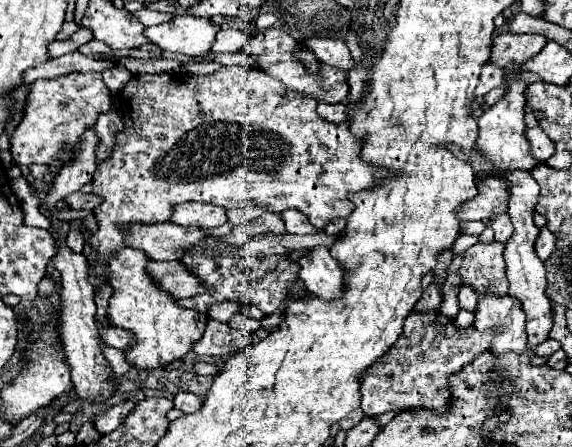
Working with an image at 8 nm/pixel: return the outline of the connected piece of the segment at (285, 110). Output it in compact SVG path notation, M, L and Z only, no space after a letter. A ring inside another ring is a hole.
M223 67L219 73L213 75L205 75L205 77L191 77L191 75L183 75L183 73L163 73L163 75L133 75L131 81L125 85L123 93L121 93L121 109L125 115L125 129L123 133L117 133L117 145L113 149L113 155L109 161L101 163L99 171L93 177L93 193L103 197L103 203L95 209L95 219L99 223L99 231L93 233L91 237L91 245L97 249L99 253L99 263L89 263L89 275L93 285L99 285L99 275L107 277L105 271L105 263L115 257L115 251L123 247L125 235L121 235L121 227L125 223L161 223L167 221L173 207L179 203L187 203L187 201L205 201L205 203L213 203L225 209L237 209L237 207L247 207L247 205L265 205L269 213L281 213L285 209L297 209L301 211L315 227L323 229L329 221L343 217L347 219L353 213L353 203L349 199L349 193L353 191L365 191L365 189L373 189L375 187L375 171L381 167L373 167L371 163L365 163L359 157L359 151L363 147L363 141L359 137L355 137L349 131L349 123L329 123L323 117L319 117L317 113L317 103L307 97L307 95L297 95L297 91L287 89L283 83L279 83L277 79L257 71L257 69L245 69L245 67Z

